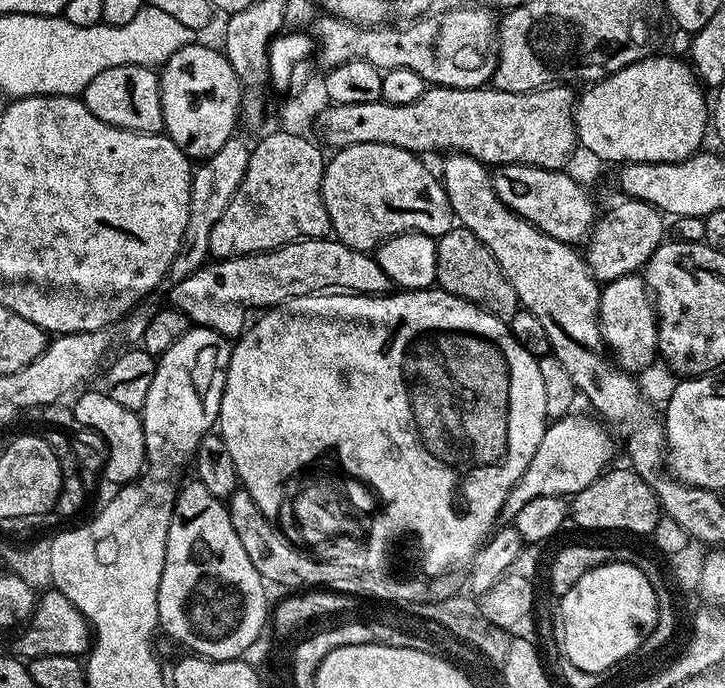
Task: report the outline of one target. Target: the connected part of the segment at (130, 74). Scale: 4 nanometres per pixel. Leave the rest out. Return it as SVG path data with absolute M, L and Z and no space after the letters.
M127 64L126 66L114 66L110 70L102 70L90 86L86 86L82 93L85 106L102 122L106 122L115 128L124 128L128 132L147 132L156 134L164 127L162 118L162 98L160 97L160 77L153 69L143 68L141 64Z

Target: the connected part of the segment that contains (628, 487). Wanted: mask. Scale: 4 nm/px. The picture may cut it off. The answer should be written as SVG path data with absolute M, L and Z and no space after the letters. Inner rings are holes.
M631 467L605 470L586 490L570 500L570 520L592 532L633 532L636 536L652 534L662 517L654 490Z

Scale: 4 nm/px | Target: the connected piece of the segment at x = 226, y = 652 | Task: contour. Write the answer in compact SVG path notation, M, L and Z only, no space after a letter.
M189 480L189 484L187 481L176 493L176 502L172 506L166 538L166 562L162 566L162 582L158 586L159 627L189 653L210 660L239 660L269 623L269 589L258 570L254 570L254 562L250 562L238 534L234 534L234 522L230 522L227 503L214 498L200 480Z

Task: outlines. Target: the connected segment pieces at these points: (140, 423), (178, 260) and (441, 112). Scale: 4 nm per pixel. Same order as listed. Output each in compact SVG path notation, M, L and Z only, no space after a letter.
M102 390L83 392L75 397L77 400L72 408L72 416L82 427L93 428L104 439L104 444L108 447L108 461L104 464L105 478L110 483L121 486L133 483L146 467L144 421L137 413L126 410L126 406L114 402L114 398L110 398Z
M234 134L228 139L226 146L218 150L218 154L208 156L195 165L190 186L190 214L186 214L186 231L182 234L178 254L174 254L174 262L170 262L168 272L160 282L161 293L171 293L172 288L178 286L178 282L182 282L182 278L194 274L209 263L210 234L214 231L218 218L222 218L222 210L230 206L230 198L234 198L234 190L238 190L246 174L251 153L250 144L247 144L240 134Z
M439 86L425 87L422 98L418 98L418 102L410 102L406 106L394 106L388 104L382 99L374 102L362 102L355 106L346 106L345 104L330 103L328 108L322 110L314 119L314 132L320 135L318 137L321 145L327 146L329 149L339 150L341 148L349 148L355 144L389 144L390 146L398 146L407 152L415 152L417 154L425 154L424 152L432 152L435 148L448 148L452 152L464 152L468 156L472 156L476 160L481 160L483 164L489 166L499 166L501 164L529 164L530 166L538 166L539 168L554 168L557 170L565 167L564 163L572 156L572 151L577 151L578 141L576 139L576 121L574 119L574 92L568 86L553 86L551 88L535 88L533 92L503 92L501 88L495 86L485 86L483 88L442 88Z

